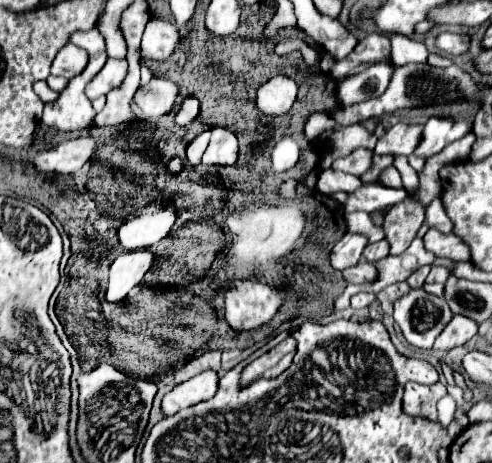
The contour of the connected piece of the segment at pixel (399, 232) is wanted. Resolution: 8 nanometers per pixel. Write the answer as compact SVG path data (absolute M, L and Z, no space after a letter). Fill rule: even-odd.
M408 194L408 198L400 204L394 204L384 214L384 232L390 242L390 254L402 254L410 242L416 238L420 226L424 222L424 206Z

